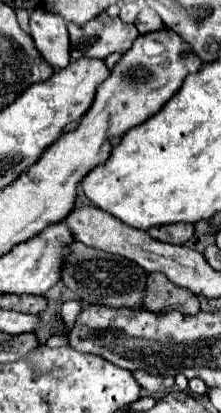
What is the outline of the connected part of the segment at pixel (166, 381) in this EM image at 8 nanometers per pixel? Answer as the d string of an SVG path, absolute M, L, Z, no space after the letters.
M134 370L132 376L134 376L136 382L138 382L144 390L148 390L150 394L154 394L154 392L166 392L166 390L170 388L170 384L172 384L172 378L152 376L152 374L148 374L146 370Z

